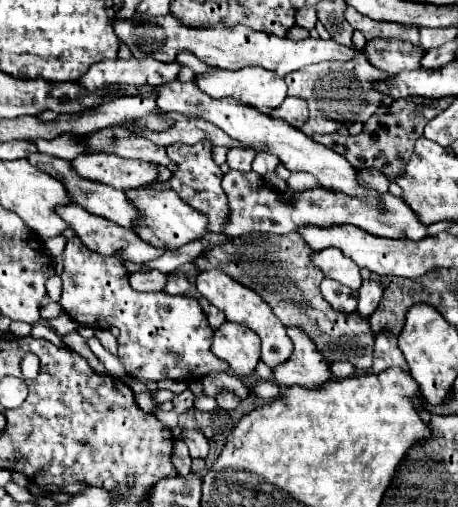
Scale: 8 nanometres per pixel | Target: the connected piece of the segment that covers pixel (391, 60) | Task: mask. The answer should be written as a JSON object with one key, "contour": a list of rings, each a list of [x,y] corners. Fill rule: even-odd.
{"contour":[[[370,39],[364,45],[364,55],[366,59],[390,73],[390,75],[398,75],[400,71],[408,71],[408,69],[416,69],[418,61],[422,59],[422,45],[414,45],[410,41],[402,41],[402,39]]]}

